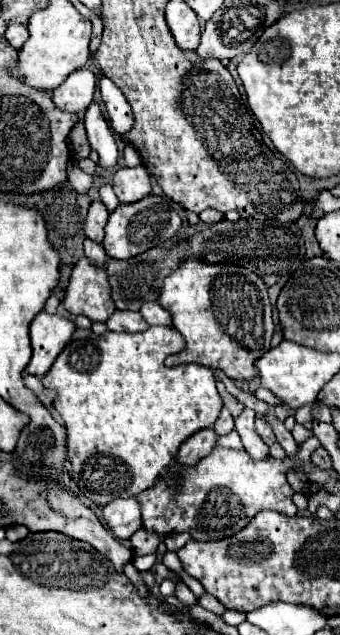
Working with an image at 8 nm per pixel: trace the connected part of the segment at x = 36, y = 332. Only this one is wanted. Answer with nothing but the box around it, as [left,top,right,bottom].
[24,311,76,377]

